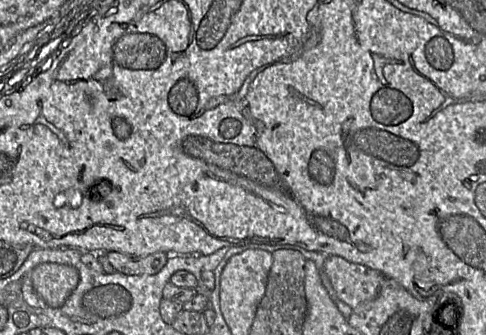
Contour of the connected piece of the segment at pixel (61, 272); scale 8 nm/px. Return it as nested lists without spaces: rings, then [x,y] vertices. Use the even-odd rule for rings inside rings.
[[[42,263],[31,274],[32,285],[37,295],[52,308],[61,307],[79,283],[79,272],[75,267]]]

